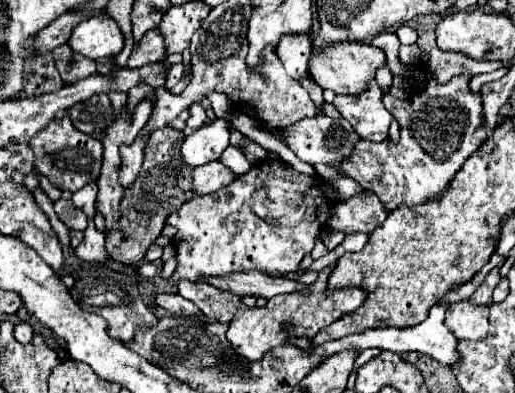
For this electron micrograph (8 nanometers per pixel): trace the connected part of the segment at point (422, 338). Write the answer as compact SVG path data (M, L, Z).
M447 304L443 306L433 306L427 320L421 322L419 326L409 326L409 328L371 328L371 330L365 330L361 334L351 334L351 336L345 336L345 338L339 338L339 340L331 340L327 344L321 344L321 346L315 346L309 338L297 338L297 336L291 336L287 338L289 344L301 348L303 352L307 354L317 354L317 356L331 356L339 350L365 350L365 348L381 348L381 350L391 350L391 352L421 352L421 354L427 354L431 358L435 358L437 362L441 364L455 364L459 362L459 352L455 350L455 336L451 334L451 330L443 324L443 316L445 316L445 308Z

